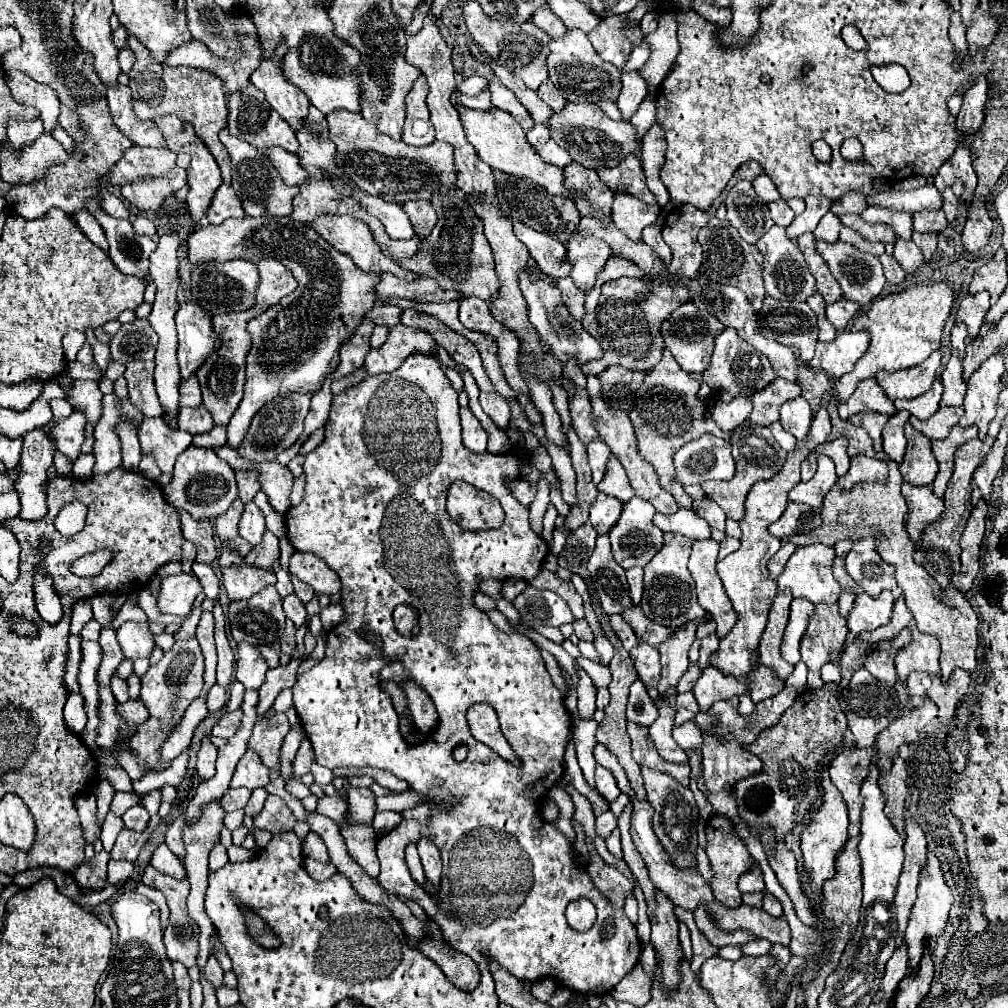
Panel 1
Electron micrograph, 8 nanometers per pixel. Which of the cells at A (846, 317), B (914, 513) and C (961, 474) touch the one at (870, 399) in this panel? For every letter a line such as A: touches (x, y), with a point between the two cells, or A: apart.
A: apart
B: apart
C: apart

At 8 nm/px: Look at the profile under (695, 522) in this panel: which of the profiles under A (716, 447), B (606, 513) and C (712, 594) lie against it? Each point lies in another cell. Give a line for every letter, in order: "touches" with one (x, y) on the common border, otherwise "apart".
A: apart
B: apart
C: touches (702, 539)

